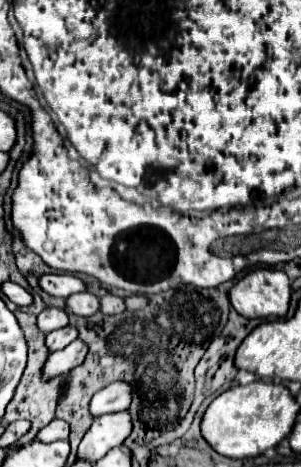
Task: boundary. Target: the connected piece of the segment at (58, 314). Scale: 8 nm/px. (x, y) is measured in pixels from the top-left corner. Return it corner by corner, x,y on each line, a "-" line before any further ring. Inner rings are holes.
45,308
39,316
37,316
37,328
41,328
41,332
53,332
67,326
67,312
59,310
59,308

